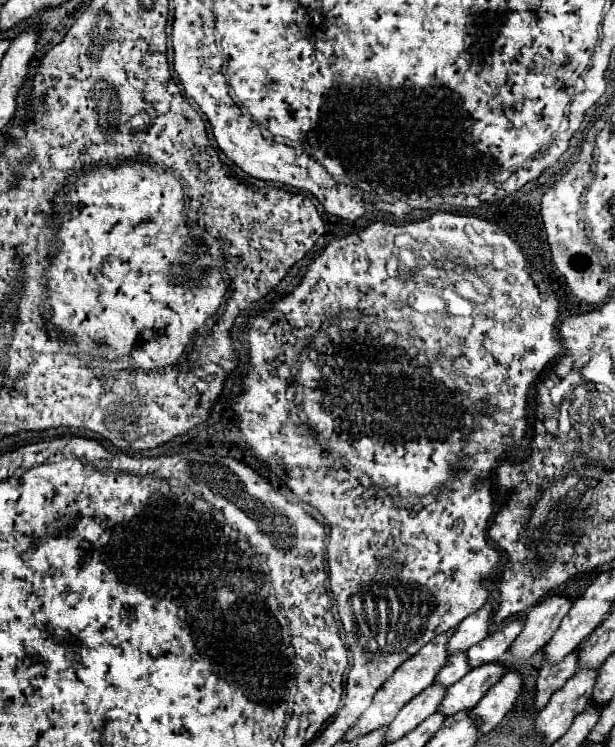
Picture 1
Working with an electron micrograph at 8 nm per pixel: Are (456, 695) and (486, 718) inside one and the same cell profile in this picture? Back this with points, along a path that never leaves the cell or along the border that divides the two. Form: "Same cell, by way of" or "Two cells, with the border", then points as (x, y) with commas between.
Two cells, with the border (470, 710), (504, 676), (506, 671)

